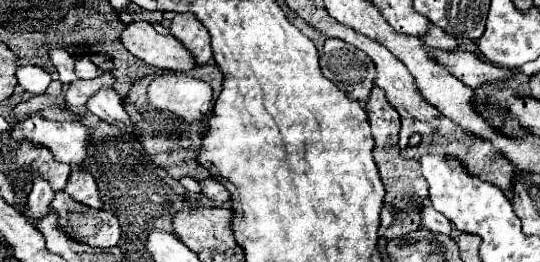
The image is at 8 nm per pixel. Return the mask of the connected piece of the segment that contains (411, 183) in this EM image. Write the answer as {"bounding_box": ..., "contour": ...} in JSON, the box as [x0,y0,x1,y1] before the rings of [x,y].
{"bounding_box":[365,88,427,240],"contour":[[[373,88],[369,94],[369,100],[365,102],[365,112],[369,116],[369,126],[371,126],[371,134],[375,140],[375,148],[373,148],[373,160],[379,168],[379,176],[383,180],[385,186],[385,204],[391,204],[395,210],[395,222],[389,230],[383,232],[383,236],[387,240],[405,236],[407,232],[413,232],[419,228],[421,222],[421,206],[425,204],[427,198],[427,184],[425,178],[421,176],[421,164],[419,160],[405,160],[395,144],[399,140],[399,114],[397,110],[387,102],[385,92],[381,92],[381,88]]]}

